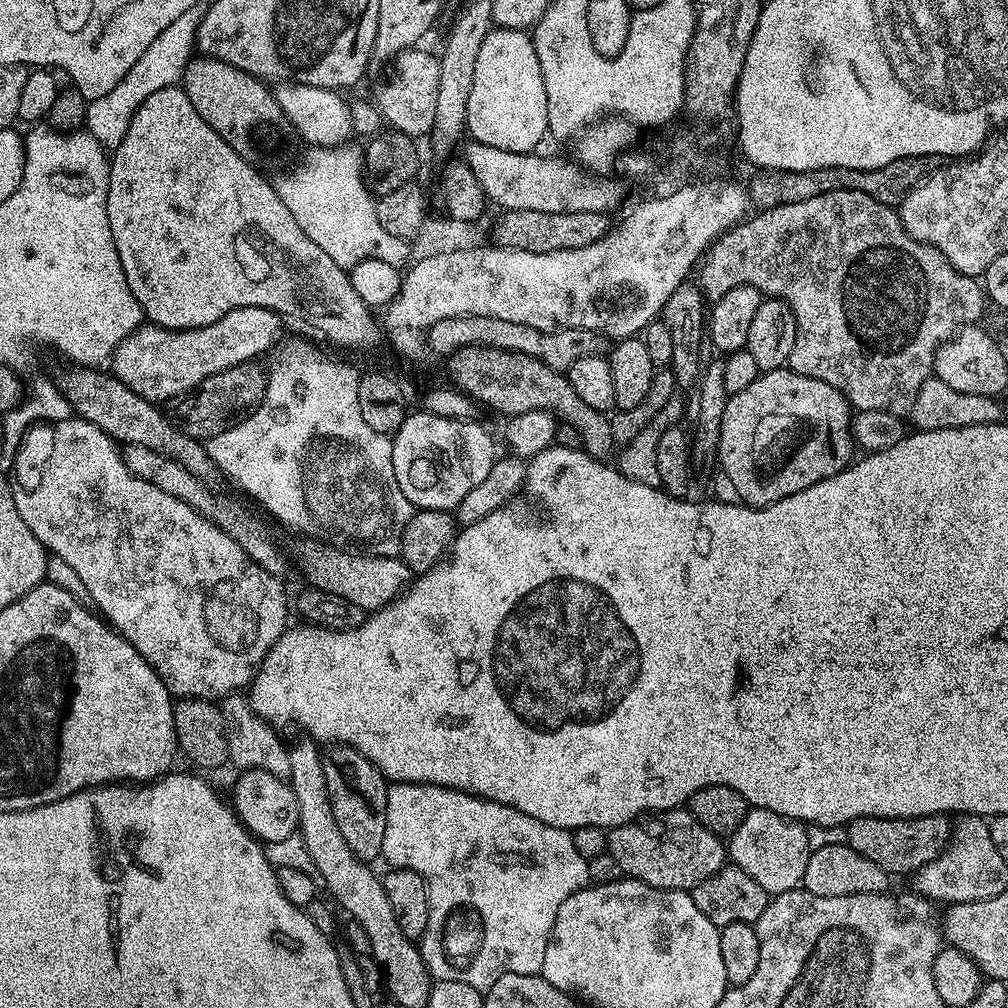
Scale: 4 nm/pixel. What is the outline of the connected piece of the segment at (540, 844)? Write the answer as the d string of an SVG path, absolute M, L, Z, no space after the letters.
M393 783L389 787L386 838L382 838L380 855L385 861L389 860L392 868L412 868L422 874L426 882L430 922L418 941L418 947L422 958L428 961L428 973L433 981L452 980L452 972L448 972L448 964L444 964L444 952L440 952L440 920L444 920L444 912L453 906L460 908L464 900L476 904L476 908L484 912L488 936L484 936L484 948L480 948L480 956L476 956L476 964L468 968L468 977L464 980L482 993L487 993L507 972L527 976L542 973L542 958L546 958L546 946L554 930L554 918L558 918L558 909L570 894L590 884L590 862L578 854L569 829L546 826L546 822L538 822L538 818L522 814L505 804L433 784Z

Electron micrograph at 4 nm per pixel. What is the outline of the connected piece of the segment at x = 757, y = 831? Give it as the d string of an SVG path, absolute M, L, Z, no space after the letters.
M749 807L746 818L742 818L742 826L738 826L727 841L726 852L735 867L746 870L762 890L777 896L791 888L801 887L809 854L807 832L808 828L798 820L788 820L770 810Z

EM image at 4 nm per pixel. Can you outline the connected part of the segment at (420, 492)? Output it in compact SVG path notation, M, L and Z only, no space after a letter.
M423 410L405 415L402 426L391 437L394 478L413 509L449 511L466 494L487 478L498 453L492 449L492 436L472 420L438 418Z

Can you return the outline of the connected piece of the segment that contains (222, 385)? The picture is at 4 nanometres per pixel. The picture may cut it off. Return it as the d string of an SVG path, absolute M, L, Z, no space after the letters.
M260 362L230 366L230 370L210 374L210 378L198 382L198 386L194 386L189 392L183 392L175 401L175 423L179 424L188 436L206 442L226 430L235 428L251 415L264 400L267 385L268 373L265 365L260 365Z

